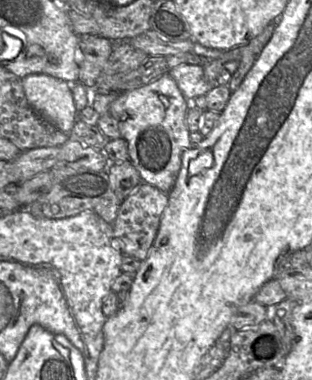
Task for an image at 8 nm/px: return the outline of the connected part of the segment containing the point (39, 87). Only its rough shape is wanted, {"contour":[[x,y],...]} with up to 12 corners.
{"contour":[[22,78],[33,111],[69,135],[77,121],[71,85]]}

